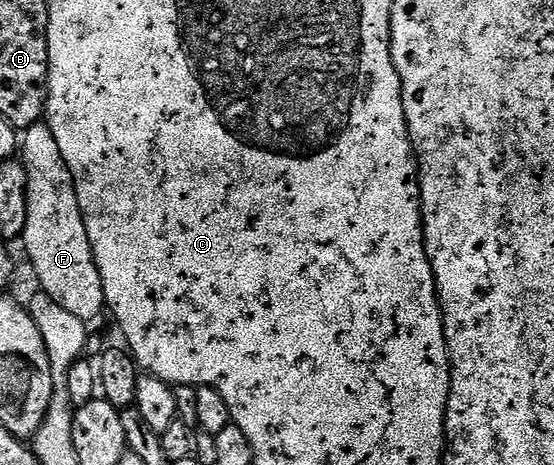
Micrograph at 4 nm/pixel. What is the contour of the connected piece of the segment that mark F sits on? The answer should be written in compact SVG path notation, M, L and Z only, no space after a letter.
M46 123L31 125L22 133L22 160L28 167L28 214L26 215L26 227L22 244L28 252L28 261L36 272L36 281L39 288L54 303L58 303L65 309L78 315L86 323L92 320L101 312L105 312L104 288L102 279L98 275L96 260L90 247L88 232L82 219L82 211L78 207L78 195L74 187L74 179L70 175L70 167L66 167L66 159L62 159L62 150L54 140L54 131Z

